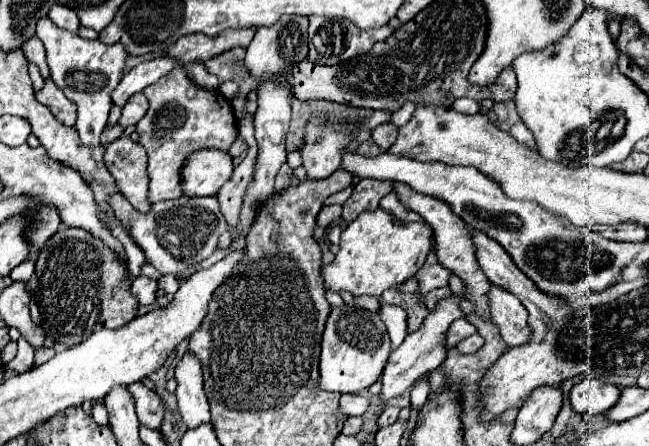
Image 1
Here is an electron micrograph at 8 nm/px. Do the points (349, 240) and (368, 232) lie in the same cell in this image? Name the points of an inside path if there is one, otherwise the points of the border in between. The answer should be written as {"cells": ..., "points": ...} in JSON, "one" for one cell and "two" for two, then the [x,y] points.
{"cells":"one","points":[[359,243]]}

